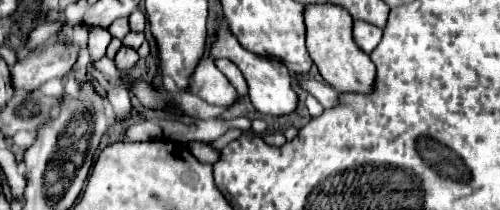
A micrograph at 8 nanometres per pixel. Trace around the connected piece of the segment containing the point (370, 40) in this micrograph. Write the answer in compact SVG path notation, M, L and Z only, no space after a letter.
M356 20L354 22L354 40L366 54L370 54L382 40L382 28L378 28L374 24L366 24L364 20Z

